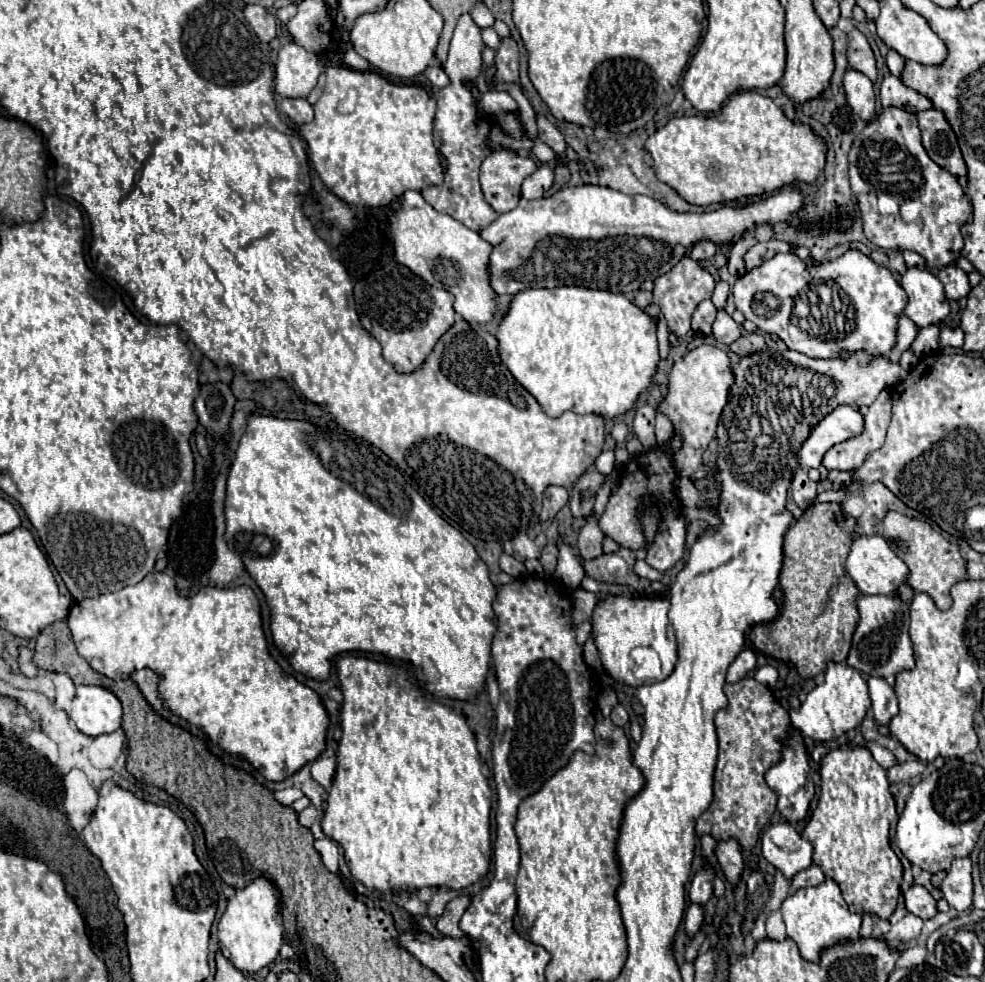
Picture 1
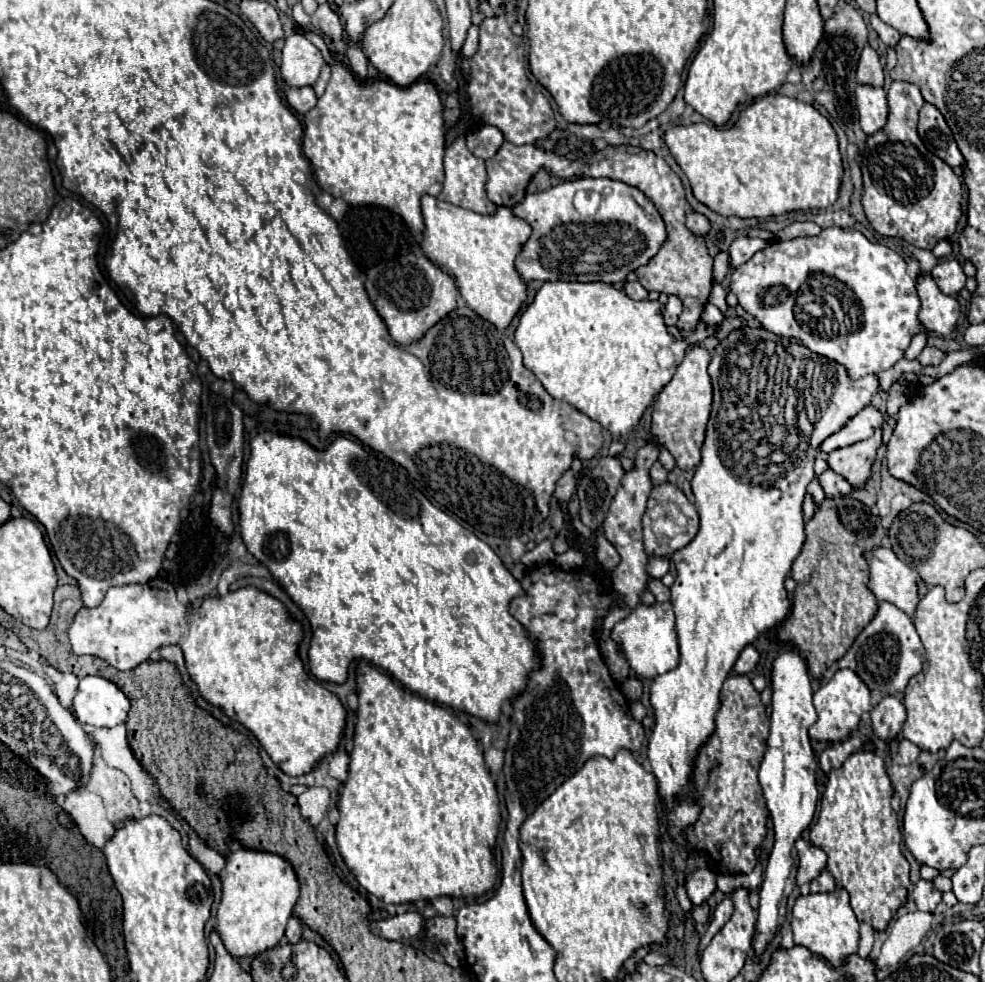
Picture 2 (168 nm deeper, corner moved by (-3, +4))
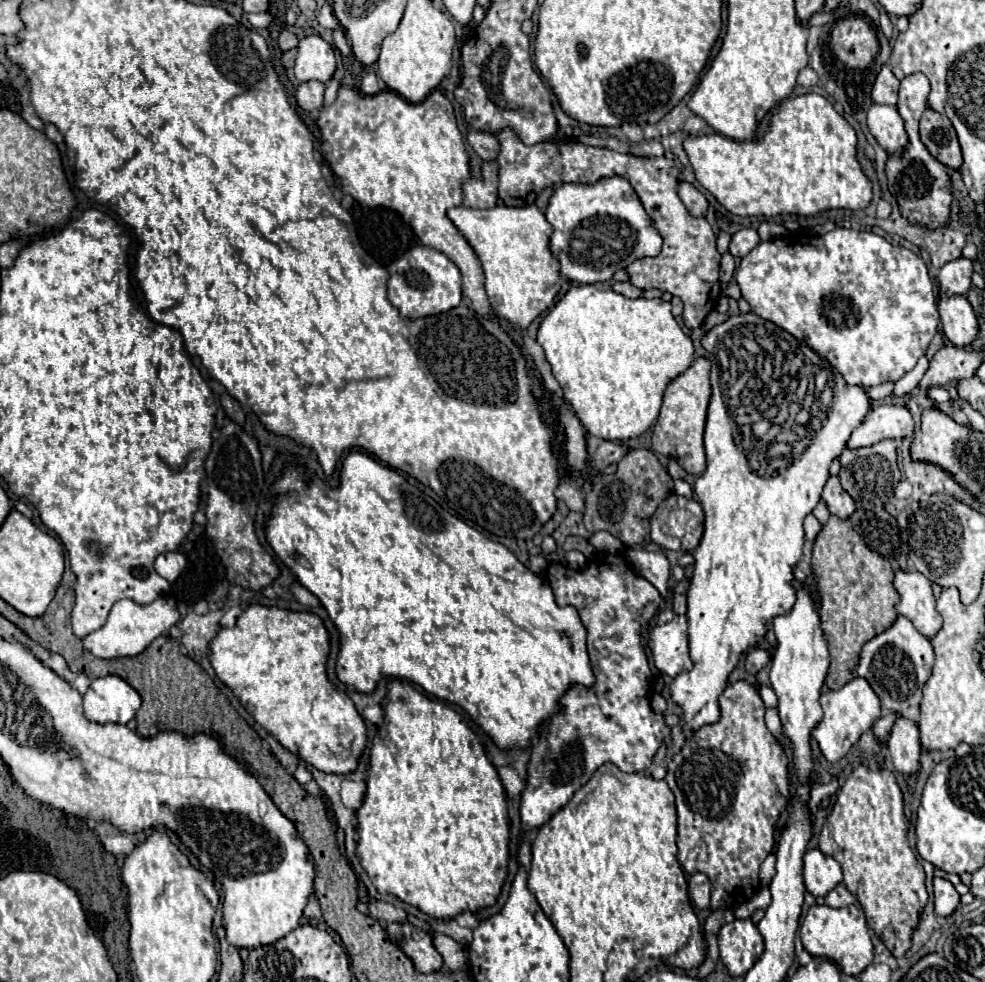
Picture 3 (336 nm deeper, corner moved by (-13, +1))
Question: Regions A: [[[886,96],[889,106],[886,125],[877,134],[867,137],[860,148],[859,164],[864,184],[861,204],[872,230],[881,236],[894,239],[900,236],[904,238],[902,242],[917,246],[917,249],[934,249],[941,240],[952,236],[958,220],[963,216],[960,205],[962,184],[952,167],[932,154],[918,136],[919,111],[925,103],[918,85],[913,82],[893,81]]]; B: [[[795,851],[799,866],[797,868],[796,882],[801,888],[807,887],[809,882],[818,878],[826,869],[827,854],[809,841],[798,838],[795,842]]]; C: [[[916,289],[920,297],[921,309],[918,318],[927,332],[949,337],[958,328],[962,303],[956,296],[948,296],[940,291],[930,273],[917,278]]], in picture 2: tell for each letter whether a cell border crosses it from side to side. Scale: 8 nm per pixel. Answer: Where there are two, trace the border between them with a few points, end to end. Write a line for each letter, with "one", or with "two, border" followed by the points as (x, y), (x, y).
A: one
B: one
C: one

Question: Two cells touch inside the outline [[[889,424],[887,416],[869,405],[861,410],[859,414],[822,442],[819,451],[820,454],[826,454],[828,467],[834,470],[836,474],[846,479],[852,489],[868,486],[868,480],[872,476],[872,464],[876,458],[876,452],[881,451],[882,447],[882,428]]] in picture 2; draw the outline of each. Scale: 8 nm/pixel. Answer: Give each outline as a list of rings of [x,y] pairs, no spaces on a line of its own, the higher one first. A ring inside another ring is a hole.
[[[871,405],[866,406],[859,414],[853,416],[846,426],[822,442],[819,448],[820,454],[827,454],[838,448],[866,440],[874,434],[874,431],[882,430],[887,424],[889,420],[882,411],[874,409]]]
[[[881,430],[874,431],[866,440],[827,453],[828,467],[846,479],[852,489],[868,486],[876,452],[882,450],[882,433]]]

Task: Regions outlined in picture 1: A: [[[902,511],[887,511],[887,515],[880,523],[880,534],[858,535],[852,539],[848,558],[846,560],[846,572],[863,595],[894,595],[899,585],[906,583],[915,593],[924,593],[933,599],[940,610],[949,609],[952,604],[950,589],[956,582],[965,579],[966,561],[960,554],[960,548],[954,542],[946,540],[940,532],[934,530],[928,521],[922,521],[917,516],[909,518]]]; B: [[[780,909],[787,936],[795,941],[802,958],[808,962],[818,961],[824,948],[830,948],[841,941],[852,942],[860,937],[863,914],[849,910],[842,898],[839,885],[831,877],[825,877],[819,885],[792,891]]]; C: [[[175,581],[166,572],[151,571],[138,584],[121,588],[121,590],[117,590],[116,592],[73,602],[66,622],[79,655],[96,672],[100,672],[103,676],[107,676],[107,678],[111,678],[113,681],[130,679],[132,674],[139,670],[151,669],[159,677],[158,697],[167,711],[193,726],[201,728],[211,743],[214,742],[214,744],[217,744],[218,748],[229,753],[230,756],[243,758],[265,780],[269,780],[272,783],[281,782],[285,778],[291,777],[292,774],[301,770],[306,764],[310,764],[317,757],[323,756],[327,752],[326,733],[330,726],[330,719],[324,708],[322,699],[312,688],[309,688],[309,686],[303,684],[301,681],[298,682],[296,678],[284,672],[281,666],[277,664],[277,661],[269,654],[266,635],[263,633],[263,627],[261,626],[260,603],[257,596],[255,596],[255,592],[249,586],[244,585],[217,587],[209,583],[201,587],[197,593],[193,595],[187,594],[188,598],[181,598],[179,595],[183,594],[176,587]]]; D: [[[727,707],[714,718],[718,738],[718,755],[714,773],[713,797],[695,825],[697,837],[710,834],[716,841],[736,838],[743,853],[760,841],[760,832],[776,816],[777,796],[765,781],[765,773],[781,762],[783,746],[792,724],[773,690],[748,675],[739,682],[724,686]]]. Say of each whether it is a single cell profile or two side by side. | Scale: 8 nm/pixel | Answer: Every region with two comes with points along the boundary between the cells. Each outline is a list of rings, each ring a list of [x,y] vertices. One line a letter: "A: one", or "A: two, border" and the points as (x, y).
A: two, border (880, 533), (888, 546), (908, 569), (905, 576), (906, 582)
B: one
C: one
D: one

